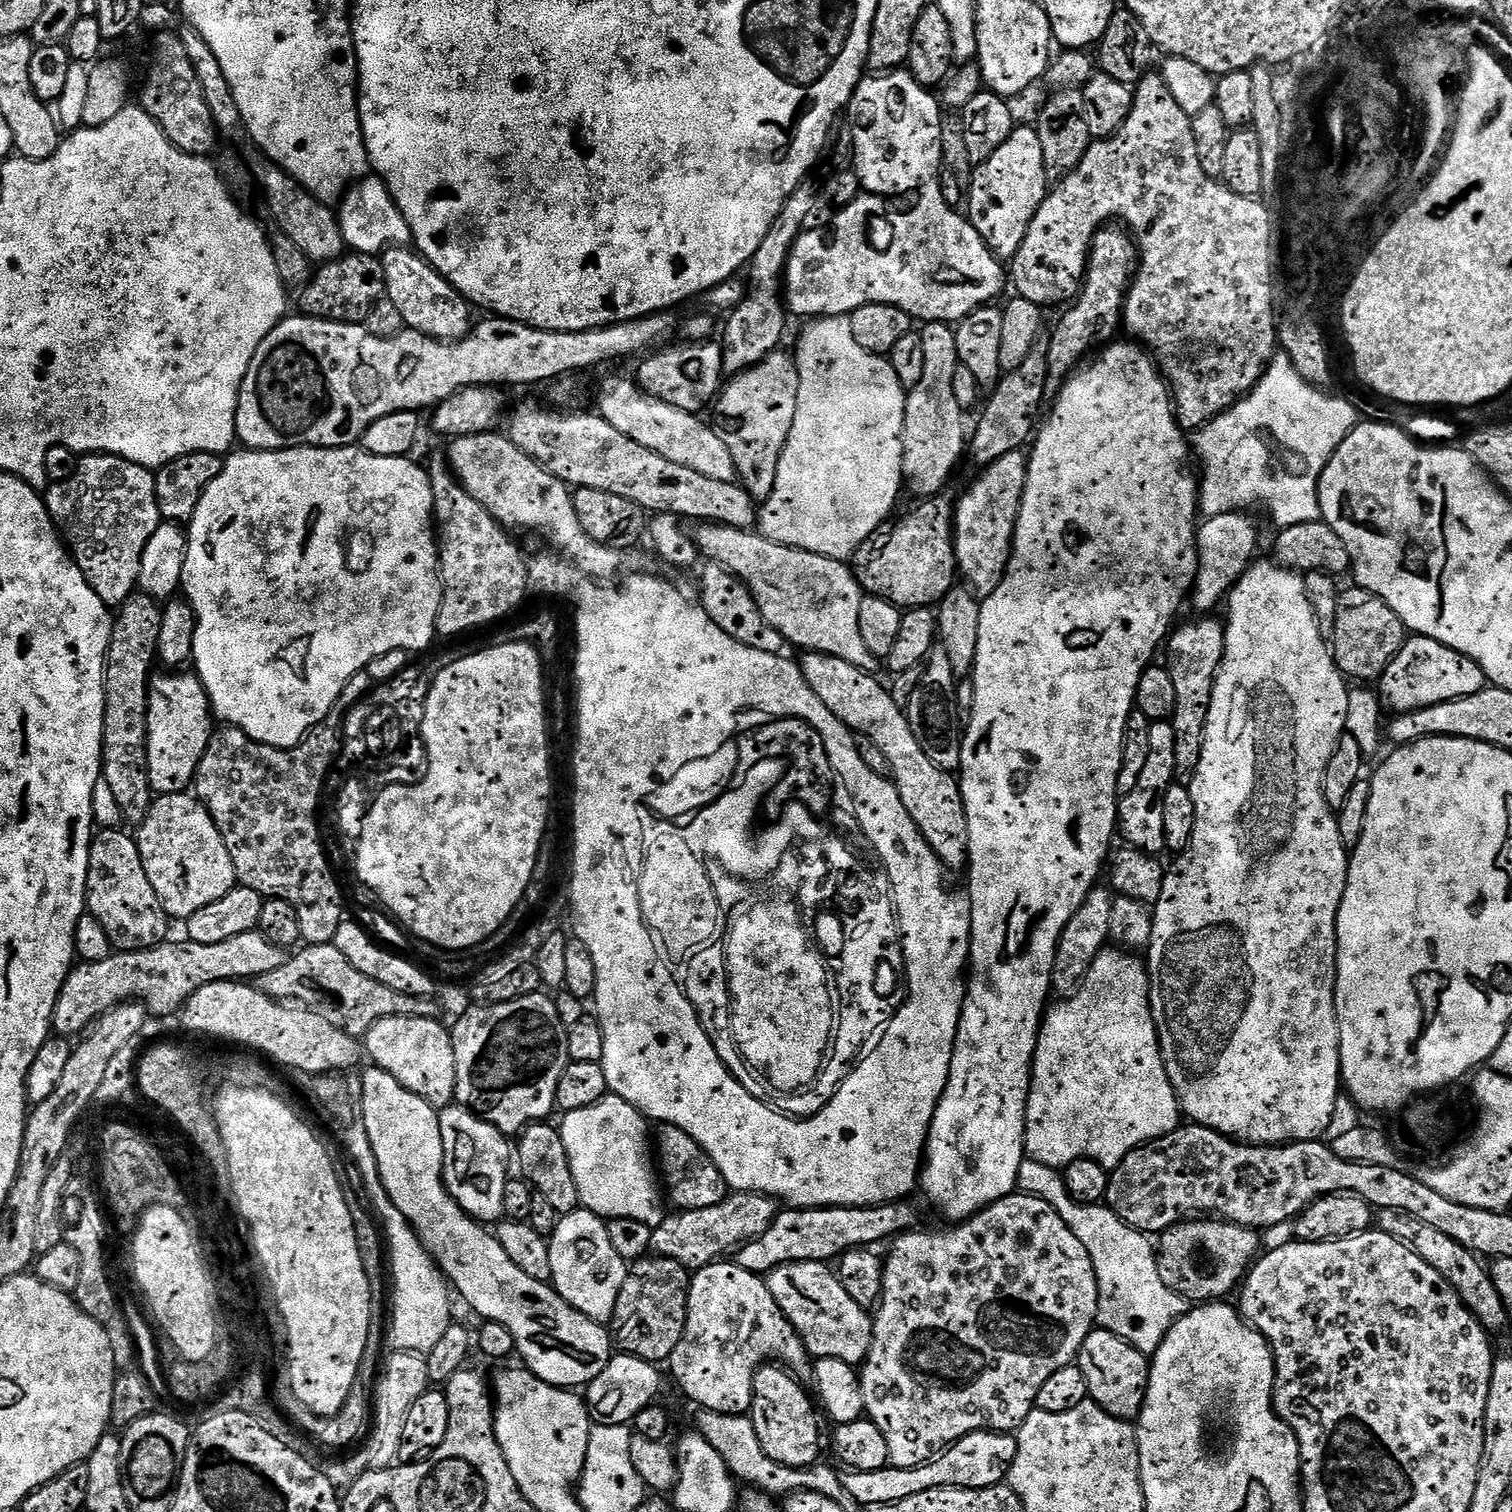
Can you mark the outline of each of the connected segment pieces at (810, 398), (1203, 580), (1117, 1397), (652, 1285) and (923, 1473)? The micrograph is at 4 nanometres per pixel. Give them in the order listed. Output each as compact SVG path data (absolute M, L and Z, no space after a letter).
M848 316L812 318L805 324L808 325L801 330L800 337L796 340L796 352L794 351L796 369L798 370L798 410L794 410L794 426L790 426L790 438L780 455L778 474L774 478L774 490L758 508L758 532L759 535L772 540L775 544L801 548L831 560L847 561L860 549L862 542L866 542L866 538L874 535L880 529L880 525L893 515L891 512L892 507L896 504L896 484L898 488L898 482L903 481L904 478L902 434L904 433L904 415L906 414L908 397L902 382L898 382L898 374L894 374L891 359L875 356L862 350L862 346L858 346Z
M1243 511L1230 514L1218 514L1207 517L1196 529L1196 549L1198 550L1198 566L1196 567L1196 582L1192 585L1190 604L1197 608L1197 613L1208 614L1211 608L1221 607L1222 601L1239 582L1244 571L1257 559L1256 553L1256 524Z
M1095 1327L1082 1342L1078 1357L1078 1366L1086 1374L1088 1395L1099 1408L1106 1410L1119 1420L1129 1422L1139 1417L1144 1405L1144 1395L1148 1389L1149 1357L1143 1356L1130 1342L1118 1338L1118 1334L1107 1332L1105 1328Z
M649 1254L629 1267L614 1306L610 1335L623 1355L649 1362L664 1362L682 1342L688 1313L689 1269L665 1256Z
M971 1432L952 1445L947 1452L940 1453L936 1459L924 1464L921 1468L893 1468L891 1466L873 1472L854 1472L851 1470L843 1473L842 1479L846 1490L850 1490L850 1498L854 1498L857 1505L893 1504L902 1498L910 1498L914 1494L922 1494L922 1490L935 1488L989 1488L995 1484L1007 1481L1010 1466L1014 1466L1014 1454L1018 1454L1015 1435L1007 1432Z

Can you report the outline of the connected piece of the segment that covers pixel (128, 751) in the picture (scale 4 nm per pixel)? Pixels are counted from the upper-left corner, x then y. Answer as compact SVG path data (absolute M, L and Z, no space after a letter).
M133 594L128 597L125 604L120 605L118 611L114 616L114 623L112 625L112 637L108 643L108 659L104 666L104 729L102 730L102 750L104 751L104 763L102 765L102 779L110 784L111 793L114 794L114 799L118 802L118 807L121 811L123 819L132 826L139 826L146 818L146 814L150 810L154 793L150 782L148 781L148 689L150 681L154 675L152 663L157 663L158 657L156 651L158 650L158 630L162 626L162 608L157 601L153 600L151 596L143 594Z

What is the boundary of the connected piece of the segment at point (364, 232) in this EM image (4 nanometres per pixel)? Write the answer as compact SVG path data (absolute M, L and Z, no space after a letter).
M375 174L365 176L348 189L343 199L339 201L338 215L342 226L342 238L353 253L379 257L393 246L412 244L412 231L406 218L402 218L402 210L398 210L390 190Z

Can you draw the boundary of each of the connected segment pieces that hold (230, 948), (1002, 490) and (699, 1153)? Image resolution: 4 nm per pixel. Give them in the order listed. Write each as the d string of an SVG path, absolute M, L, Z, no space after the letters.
M259 930L237 934L234 938L226 938L226 942L214 942L214 946L172 943L134 952L114 952L110 958L93 964L77 963L60 991L52 1015L53 1031L65 1038L73 1037L80 1031L83 1033L105 1012L134 999L138 999L153 1017L172 1016L175 1012L177 1015L202 986L219 980L255 981L262 974L270 974L270 970L278 970L278 966L286 966L290 955L289 949L279 948Z
M1023 451L998 458L955 501L956 566L963 583L983 598L994 594L1004 581L1012 557L1012 543L1020 513L1022 494L1026 490L1028 456Z
M660 1124L654 1132L654 1152L660 1155L659 1175L664 1175L662 1184L668 1187L666 1196L672 1199L672 1208L676 1210L702 1210L706 1206L718 1206L730 1194L730 1189L726 1178L718 1170L718 1166L708 1157L706 1150L673 1124Z

